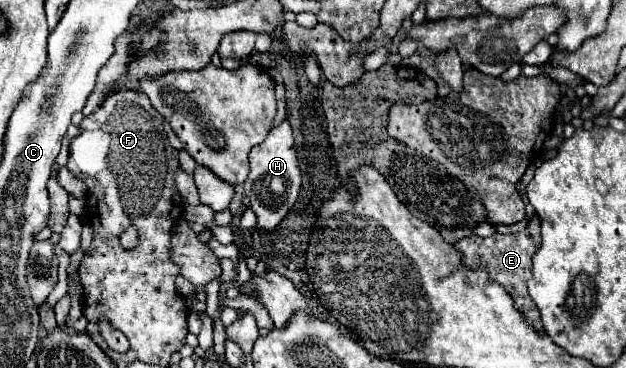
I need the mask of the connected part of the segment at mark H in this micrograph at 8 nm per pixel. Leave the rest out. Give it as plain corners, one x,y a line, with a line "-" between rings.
288,121
276,125
268,137
250,151
250,175
244,181
244,193
250,199
250,209
256,213
258,227
272,231
286,217
300,195
302,171
298,165
296,143
292,137
292,127

